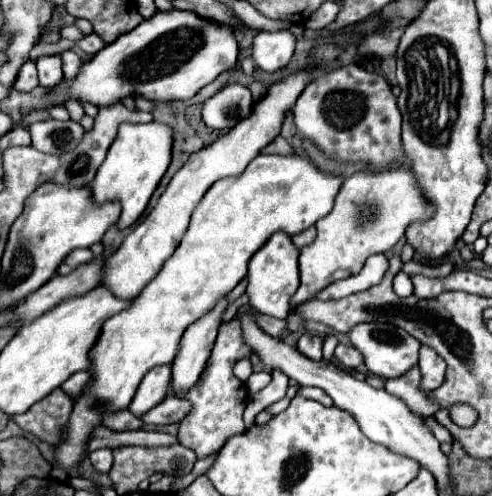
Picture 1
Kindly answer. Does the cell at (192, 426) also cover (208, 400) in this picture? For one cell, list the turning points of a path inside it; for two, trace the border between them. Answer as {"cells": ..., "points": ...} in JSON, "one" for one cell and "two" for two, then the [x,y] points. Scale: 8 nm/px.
{"cells":"one","points":[[201,412]]}

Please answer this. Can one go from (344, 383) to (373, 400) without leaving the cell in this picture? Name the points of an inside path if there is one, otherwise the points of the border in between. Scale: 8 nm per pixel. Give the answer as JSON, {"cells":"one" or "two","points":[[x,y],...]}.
{"cells":"one","points":[[356,398]]}

